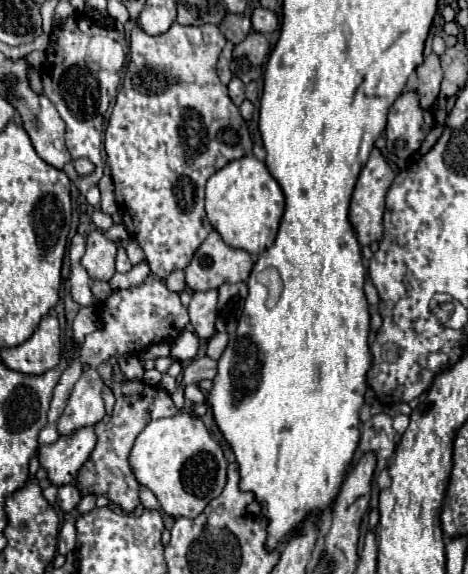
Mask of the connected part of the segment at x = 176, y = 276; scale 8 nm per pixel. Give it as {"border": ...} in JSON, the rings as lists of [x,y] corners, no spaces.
{"border":[[[174,271],[174,273],[170,273],[170,277],[166,279],[166,287],[168,287],[170,291],[176,291],[176,293],[184,291],[184,287],[186,287],[184,271]]]}

